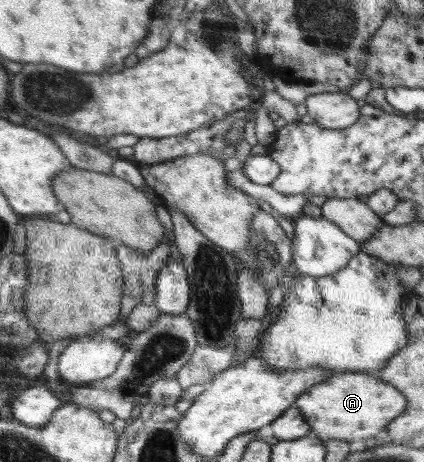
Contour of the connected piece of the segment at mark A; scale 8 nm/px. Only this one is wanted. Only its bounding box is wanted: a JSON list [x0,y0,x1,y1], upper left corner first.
[294,372,407,442]

